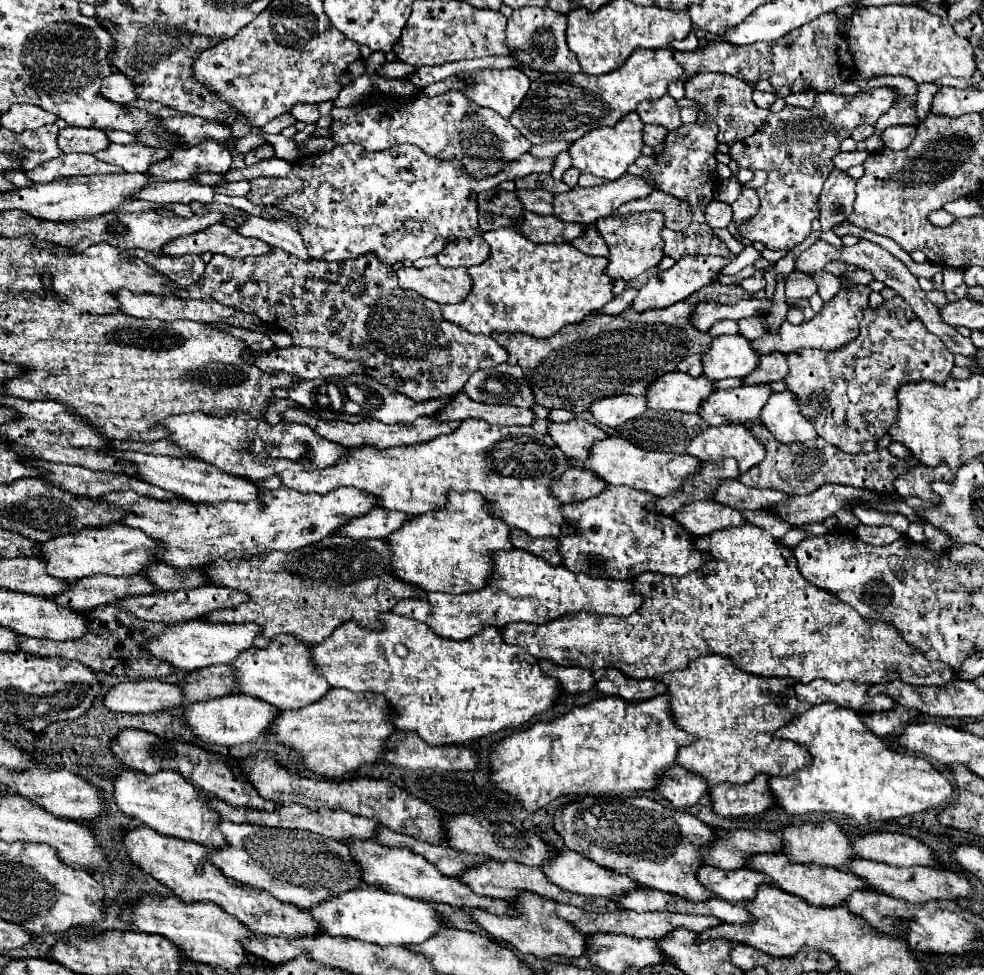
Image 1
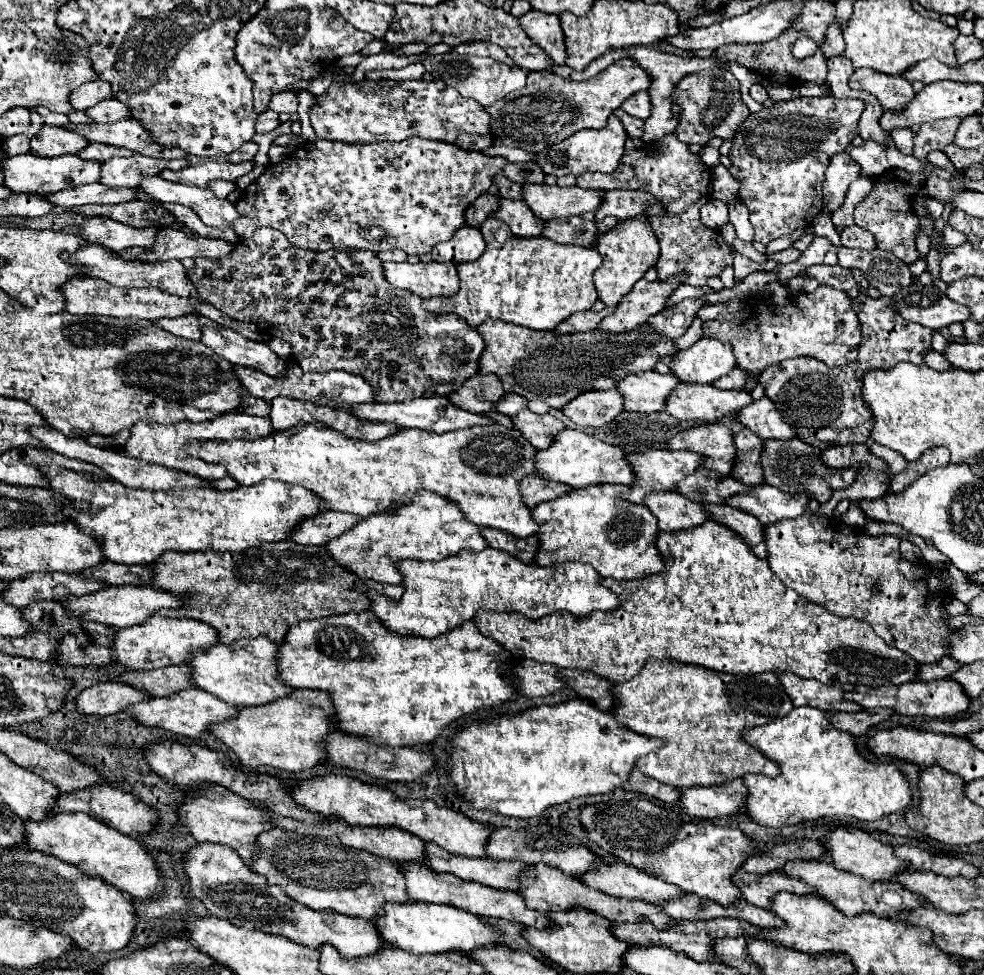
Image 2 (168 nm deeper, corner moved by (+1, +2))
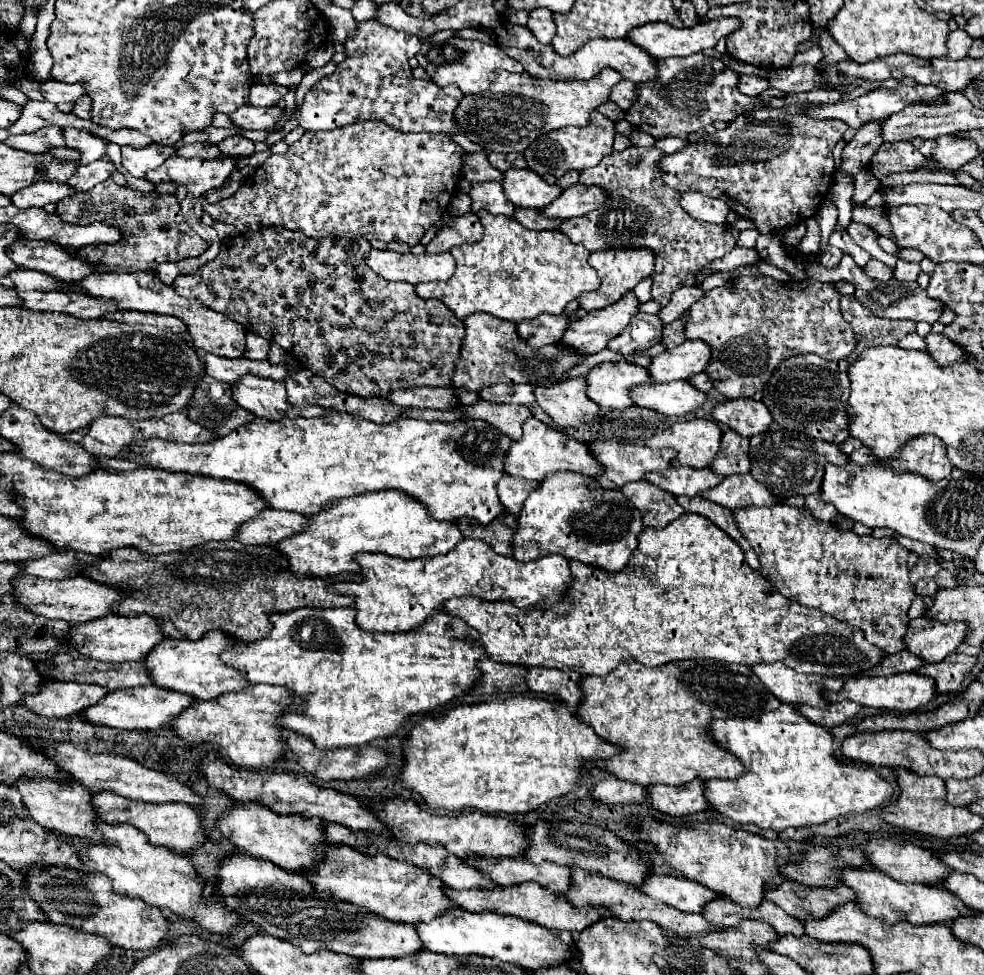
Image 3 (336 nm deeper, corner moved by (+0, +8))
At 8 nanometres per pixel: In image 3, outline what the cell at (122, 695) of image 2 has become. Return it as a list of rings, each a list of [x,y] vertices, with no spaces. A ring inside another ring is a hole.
[[[47,682],[37,696],[25,696],[23,704],[39,716],[65,718],[71,714],[81,714],[89,706],[103,700],[109,690],[97,684],[77,684],[77,682]]]

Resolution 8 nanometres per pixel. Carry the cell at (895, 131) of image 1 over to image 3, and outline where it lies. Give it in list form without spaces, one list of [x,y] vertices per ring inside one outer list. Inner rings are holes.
[[[883,142],[879,150],[871,158],[869,170],[881,178],[891,172],[903,172],[903,170],[917,170],[925,162],[925,156],[909,142]]]

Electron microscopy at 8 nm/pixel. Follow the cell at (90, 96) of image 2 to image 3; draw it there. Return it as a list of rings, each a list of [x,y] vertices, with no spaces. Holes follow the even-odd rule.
[[[47,80],[41,82],[41,94],[45,96],[45,100],[59,104],[59,102],[75,102],[81,96],[85,96],[85,84],[75,82],[75,84],[65,84],[65,82],[57,82],[57,80]]]

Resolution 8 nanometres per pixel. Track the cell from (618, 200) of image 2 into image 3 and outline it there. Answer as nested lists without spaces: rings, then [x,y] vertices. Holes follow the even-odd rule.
[[[573,184],[563,190],[563,194],[549,204],[545,210],[545,216],[557,216],[557,218],[579,218],[585,216],[597,208],[601,208],[609,200],[609,194],[605,188],[599,186],[585,186],[585,184]]]

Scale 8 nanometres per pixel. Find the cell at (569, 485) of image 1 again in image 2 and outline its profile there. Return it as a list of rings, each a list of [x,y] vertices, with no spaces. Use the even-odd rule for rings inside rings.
[[[532,474],[528,478],[524,478],[524,482],[520,482],[520,496],[524,498],[524,502],[528,502],[528,508],[534,508],[544,500],[558,498],[558,496],[566,494],[568,490],[570,490],[570,486],[564,486],[560,482],[548,482],[548,480],[542,480]]]

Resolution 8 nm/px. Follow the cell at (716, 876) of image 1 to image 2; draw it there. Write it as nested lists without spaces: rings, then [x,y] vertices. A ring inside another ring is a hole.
[[[782,870],[762,874],[758,878],[758,882],[748,884],[748,886],[742,886],[744,900],[750,902],[750,904],[754,904],[754,906],[760,906],[764,910],[770,910],[772,898],[778,892],[790,892],[790,894],[798,894],[798,896],[816,894],[816,890],[812,890],[812,886],[808,886],[804,880],[786,876]]]

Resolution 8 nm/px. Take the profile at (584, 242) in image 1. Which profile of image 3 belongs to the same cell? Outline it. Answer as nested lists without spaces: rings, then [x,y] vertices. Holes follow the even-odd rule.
[[[517,208],[515,220],[529,230],[559,230],[561,224],[565,222],[563,218],[547,218],[539,210],[531,208]]]

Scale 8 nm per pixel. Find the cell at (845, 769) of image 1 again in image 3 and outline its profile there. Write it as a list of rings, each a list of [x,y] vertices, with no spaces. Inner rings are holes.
[[[781,704],[777,710],[755,718],[713,720],[711,734],[723,748],[729,748],[749,768],[747,774],[733,780],[709,780],[705,788],[711,806],[735,822],[757,824],[759,828],[771,830],[785,830],[789,826],[815,826],[841,814],[879,808],[885,804],[885,800],[889,802],[893,798],[893,786],[885,778],[881,778],[873,768],[841,762],[833,754],[833,734],[825,726],[809,722],[791,704]]]

